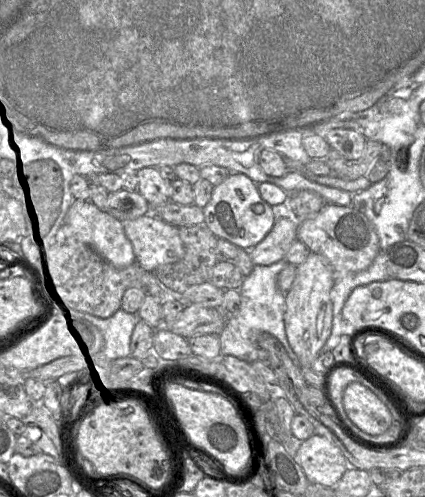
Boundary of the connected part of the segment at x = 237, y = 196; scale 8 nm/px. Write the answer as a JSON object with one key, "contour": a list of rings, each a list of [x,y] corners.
{"contour":[[[231,173],[223,182],[214,186],[211,199],[203,210],[205,224],[217,238],[223,238],[246,250],[251,250],[261,242],[276,222],[273,207],[261,197],[258,184],[242,173]]]}

